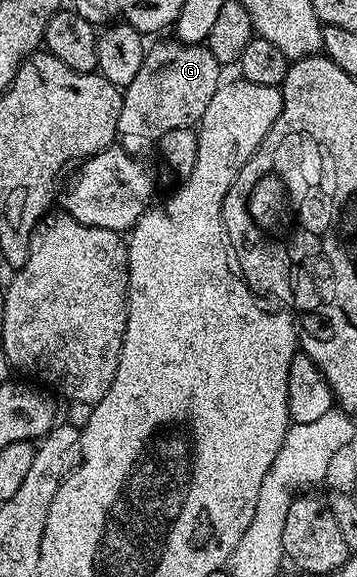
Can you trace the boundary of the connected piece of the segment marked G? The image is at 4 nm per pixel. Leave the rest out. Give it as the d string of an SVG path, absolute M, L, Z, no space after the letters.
M157 42L148 47L143 60L143 68L139 68L139 73L135 75L135 80L131 80L129 86L124 87L122 100L122 111L119 112L117 126L117 138L119 145L128 154L134 156L145 156L149 149L156 147L167 132L178 130L184 126L193 128L198 125L207 112L207 104L211 104L211 96L215 96L217 87L222 85L223 67L215 60L215 56L210 52L208 45L194 44L192 42Z

